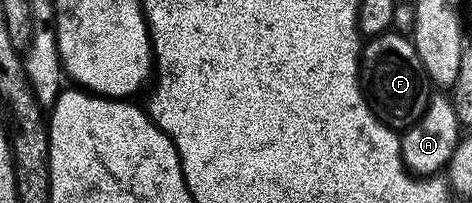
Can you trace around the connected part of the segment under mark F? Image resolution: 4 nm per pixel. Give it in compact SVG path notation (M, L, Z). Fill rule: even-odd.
M397 32L377 34L361 47L358 79L362 87L368 87L365 91L366 103L374 109L374 115L395 132L407 130L416 124L432 97L431 83L424 72L424 64L420 64L420 56L413 41Z

